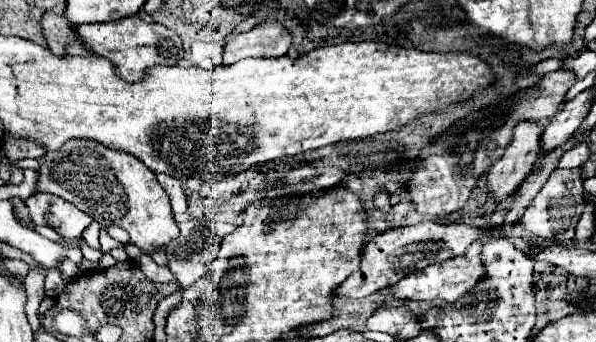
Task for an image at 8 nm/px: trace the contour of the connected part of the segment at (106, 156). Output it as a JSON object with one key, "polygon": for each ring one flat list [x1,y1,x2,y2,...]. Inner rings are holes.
{"polygon":[[73,138,55,152,47,152,41,160,35,192,49,192,75,204,101,226,117,224,125,228,131,242,151,254,155,248,169,244,179,230,173,220,171,202,155,180,155,174,135,156,113,150,95,140]]}

